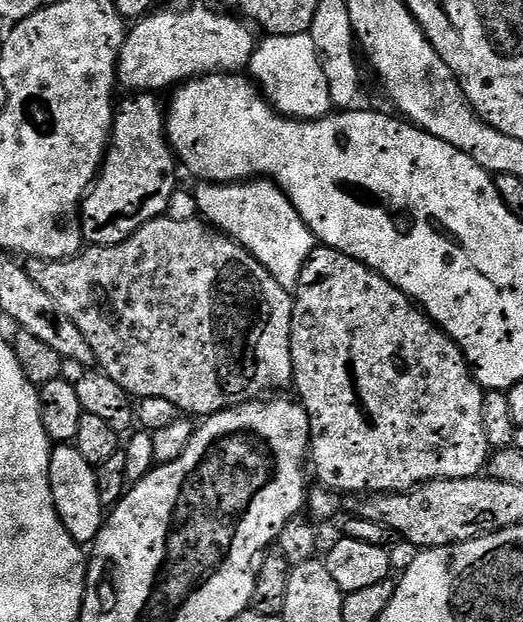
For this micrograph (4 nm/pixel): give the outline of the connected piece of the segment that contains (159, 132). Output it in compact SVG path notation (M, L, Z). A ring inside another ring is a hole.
M131 93L126 98L124 103L122 100L118 104L115 112L115 122L111 124L111 142L107 148L107 155L103 158L99 177L87 196L83 198L83 205L79 212L83 242L93 247L121 245L149 221L164 218L168 214L167 206L175 195L177 160L167 139L165 107L162 102L159 104L160 96L155 93Z

